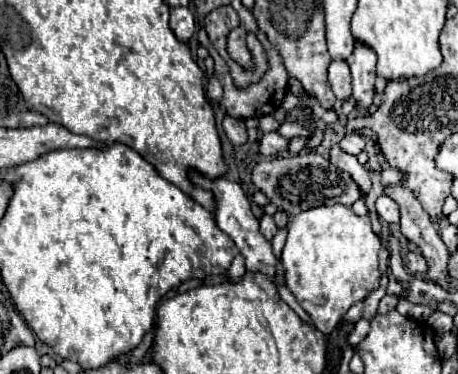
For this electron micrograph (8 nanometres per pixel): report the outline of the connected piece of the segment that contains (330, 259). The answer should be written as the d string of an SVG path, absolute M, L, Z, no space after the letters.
M343 204L333 206L317 206L305 210L291 218L287 228L287 242L283 246L281 262L285 268L285 284L301 304L301 308L309 314L311 322L325 336L337 326L341 316L355 304L367 298L373 290L379 288L379 248L381 240L371 230L371 222L367 216L357 216L351 208Z

